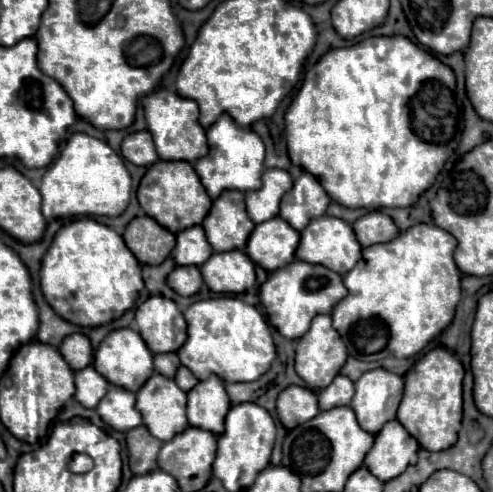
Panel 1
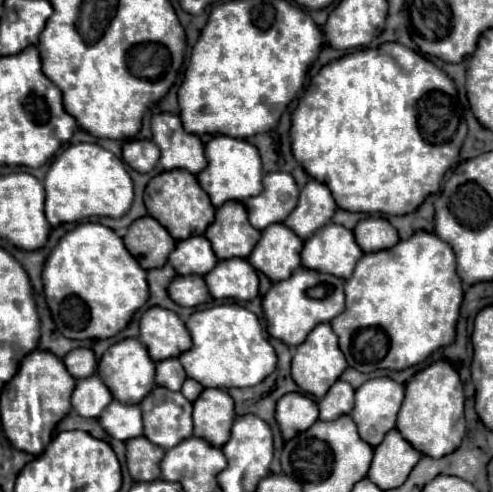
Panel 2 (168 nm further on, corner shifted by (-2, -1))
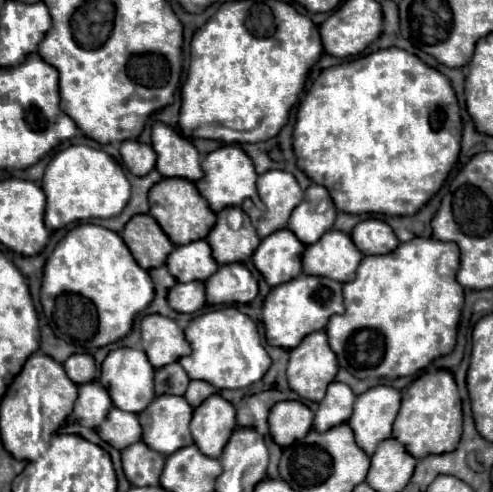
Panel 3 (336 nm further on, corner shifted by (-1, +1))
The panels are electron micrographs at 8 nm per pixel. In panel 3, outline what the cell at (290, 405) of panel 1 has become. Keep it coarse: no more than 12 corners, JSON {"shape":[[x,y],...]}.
{"shape":[[281,401],[269,413],[273,441],[289,447],[309,433],[313,411]]}

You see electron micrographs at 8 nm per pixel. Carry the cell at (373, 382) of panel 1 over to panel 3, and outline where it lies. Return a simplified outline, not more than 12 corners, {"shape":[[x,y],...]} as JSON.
{"shape":[[387,385],[355,399],[349,427],[373,455],[391,437],[401,393]]}

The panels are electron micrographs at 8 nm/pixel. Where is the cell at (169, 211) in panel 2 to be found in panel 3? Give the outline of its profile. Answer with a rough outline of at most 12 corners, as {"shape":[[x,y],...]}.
{"shape":[[161,179],[149,213],[173,245],[205,239],[215,213],[195,185]]}

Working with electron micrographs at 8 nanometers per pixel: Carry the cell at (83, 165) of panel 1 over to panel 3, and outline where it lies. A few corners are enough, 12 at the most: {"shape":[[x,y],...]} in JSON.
{"shape":[[105,151],[55,153],[41,187],[45,225],[115,217],[129,201]]}

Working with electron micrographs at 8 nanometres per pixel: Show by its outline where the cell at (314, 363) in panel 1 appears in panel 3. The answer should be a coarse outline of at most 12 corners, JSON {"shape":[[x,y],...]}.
{"shape":[[311,333],[291,349],[289,387],[321,401],[337,375],[327,333]]}

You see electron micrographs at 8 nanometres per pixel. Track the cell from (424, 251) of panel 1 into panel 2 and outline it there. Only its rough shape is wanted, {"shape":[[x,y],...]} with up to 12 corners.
{"shape":[[416,231],[366,253],[330,321],[350,367],[450,345],[452,247]]}

